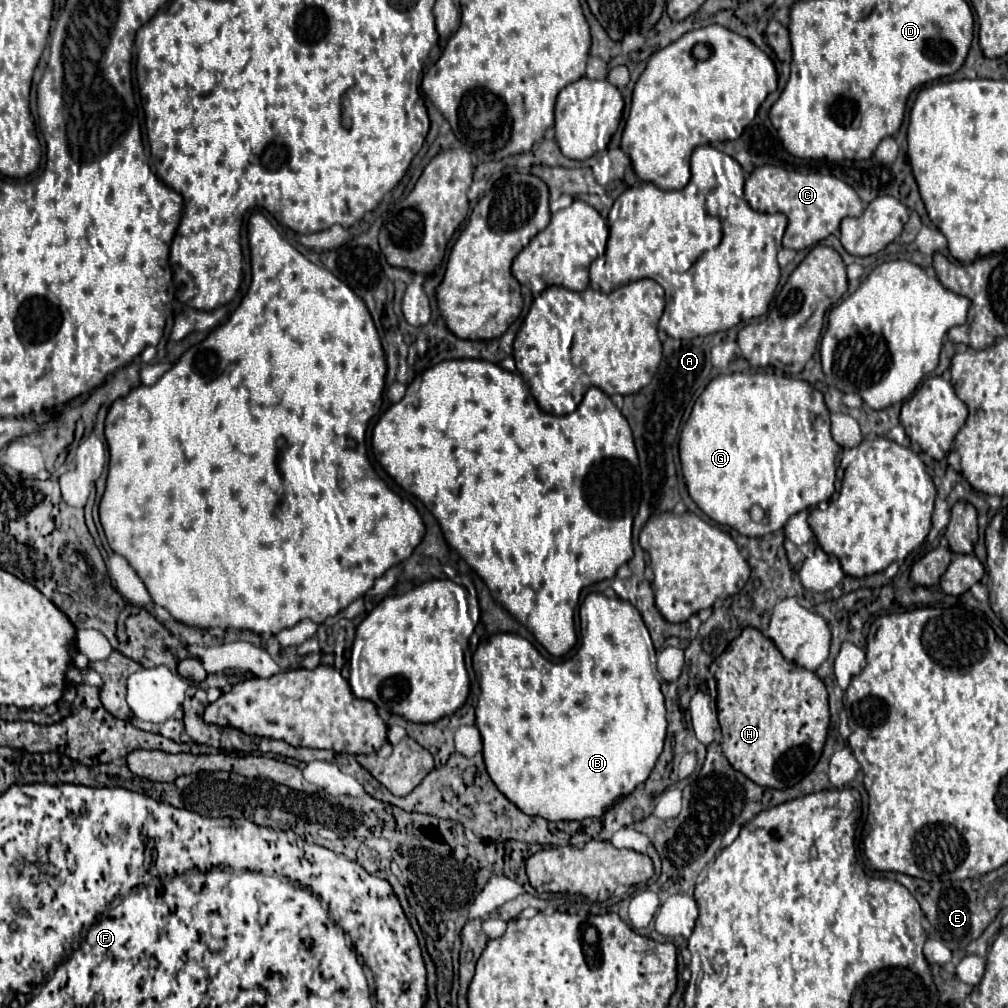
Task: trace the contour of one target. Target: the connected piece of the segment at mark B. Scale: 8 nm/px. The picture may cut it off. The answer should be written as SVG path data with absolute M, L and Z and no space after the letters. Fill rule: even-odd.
M592 592L584 598L580 606L580 634L582 634L582 644L576 656L566 658L562 662L546 660L526 638L518 634L494 634L481 641L473 655L473 669L480 684L480 694L475 707L476 728L480 730L484 742L482 754L486 770L496 788L528 816L542 816L546 820L600 818L618 798L630 794L638 784L642 784L648 778L648 774L658 762L658 756L662 754L667 733L666 708L664 708L661 683L652 670L652 662L648 656L646 642L650 640L650 634L648 628L644 626L640 612L626 600L606 598L602 594ZM526 668L530 668L530 676L534 676L534 672L542 672L542 680L534 680L534 688L526 688Z

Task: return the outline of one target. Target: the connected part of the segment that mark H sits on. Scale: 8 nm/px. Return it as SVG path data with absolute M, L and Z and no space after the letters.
M744 628L742 634L730 642L726 652L714 660L712 668L718 682L716 706L724 736L722 750L728 762L760 786L788 788L798 784L816 766L826 742L830 714L824 682L814 672L784 660L772 640L756 628Z

